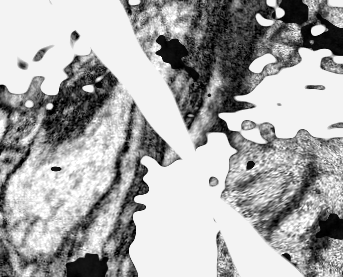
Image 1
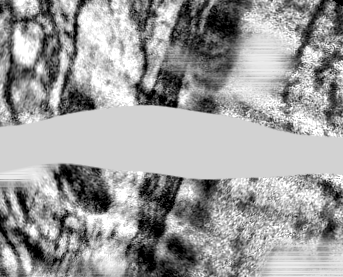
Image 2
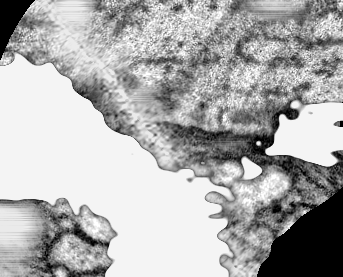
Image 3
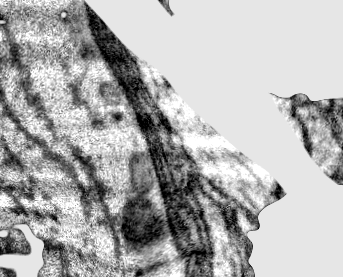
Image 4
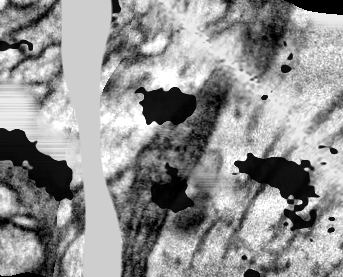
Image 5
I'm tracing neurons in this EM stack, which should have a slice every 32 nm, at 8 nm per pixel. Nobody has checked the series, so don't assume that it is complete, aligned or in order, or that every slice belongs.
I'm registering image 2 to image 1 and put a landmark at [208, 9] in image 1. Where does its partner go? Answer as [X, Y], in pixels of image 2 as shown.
[129, 276]

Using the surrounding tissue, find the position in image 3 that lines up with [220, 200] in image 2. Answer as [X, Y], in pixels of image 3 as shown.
[201, 80]

